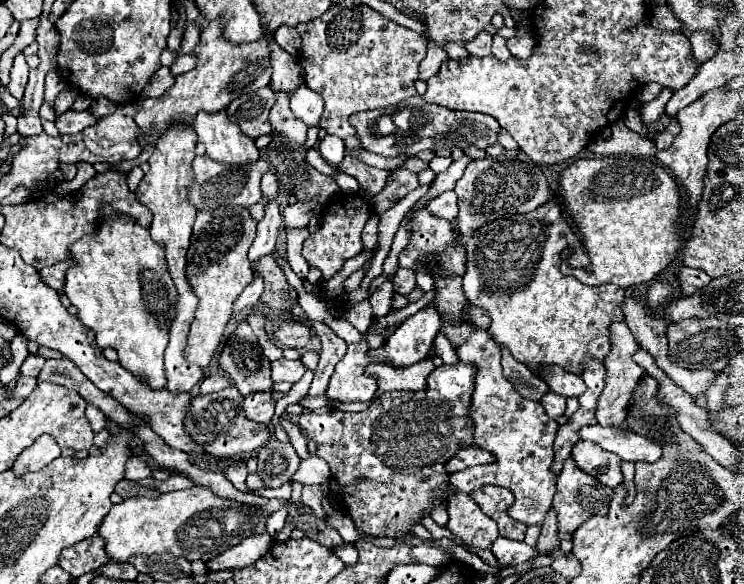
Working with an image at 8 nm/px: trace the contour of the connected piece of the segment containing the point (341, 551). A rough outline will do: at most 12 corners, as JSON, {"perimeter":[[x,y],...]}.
{"perimeter":[[336,545],[332,552],[346,565],[358,561],[354,545]]}

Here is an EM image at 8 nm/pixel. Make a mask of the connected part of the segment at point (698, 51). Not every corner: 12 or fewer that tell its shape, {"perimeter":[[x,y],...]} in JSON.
{"perimeter":[[708,31],[682,33],[692,43],[692,59],[698,65],[712,59],[720,45]]}

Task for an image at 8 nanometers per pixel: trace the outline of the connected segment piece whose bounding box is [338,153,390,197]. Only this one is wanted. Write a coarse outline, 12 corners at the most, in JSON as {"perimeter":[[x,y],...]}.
{"perimeter":[[344,155],[338,165],[370,197],[384,189],[388,171]]}

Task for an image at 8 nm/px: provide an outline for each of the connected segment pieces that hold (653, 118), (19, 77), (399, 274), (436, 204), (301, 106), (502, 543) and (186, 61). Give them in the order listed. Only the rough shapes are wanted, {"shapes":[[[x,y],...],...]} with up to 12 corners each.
{"shapes":[[[670,87],[640,109],[642,125],[660,121],[664,105],[672,97]],[[16,55],[8,91],[22,101],[28,81],[24,55]],[[398,269],[392,283],[400,295],[416,289],[412,269]],[[454,191],[428,201],[428,213],[454,221],[458,215]],[[302,85],[290,97],[294,117],[318,127],[322,97]],[[498,537],[490,549],[506,567],[539,554],[528,543]],[[186,54],[170,67],[173,76],[192,70],[196,57]]]}

